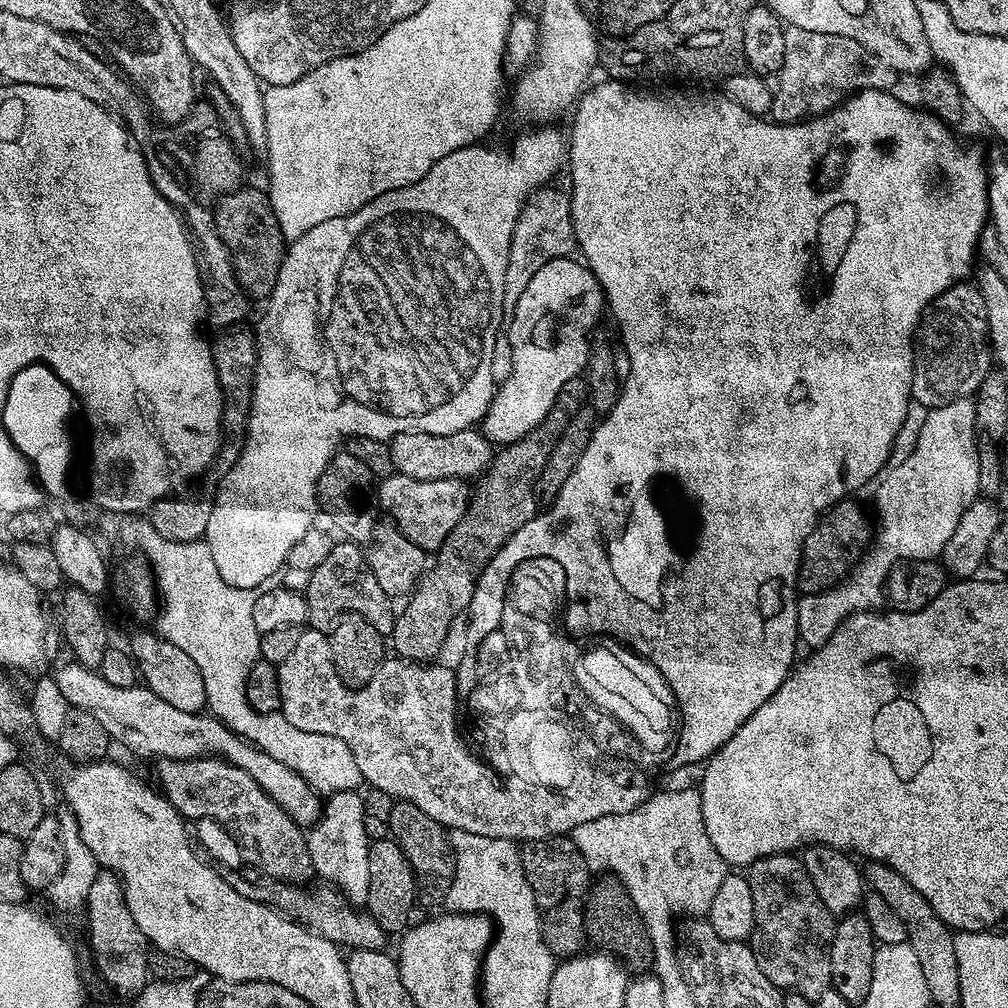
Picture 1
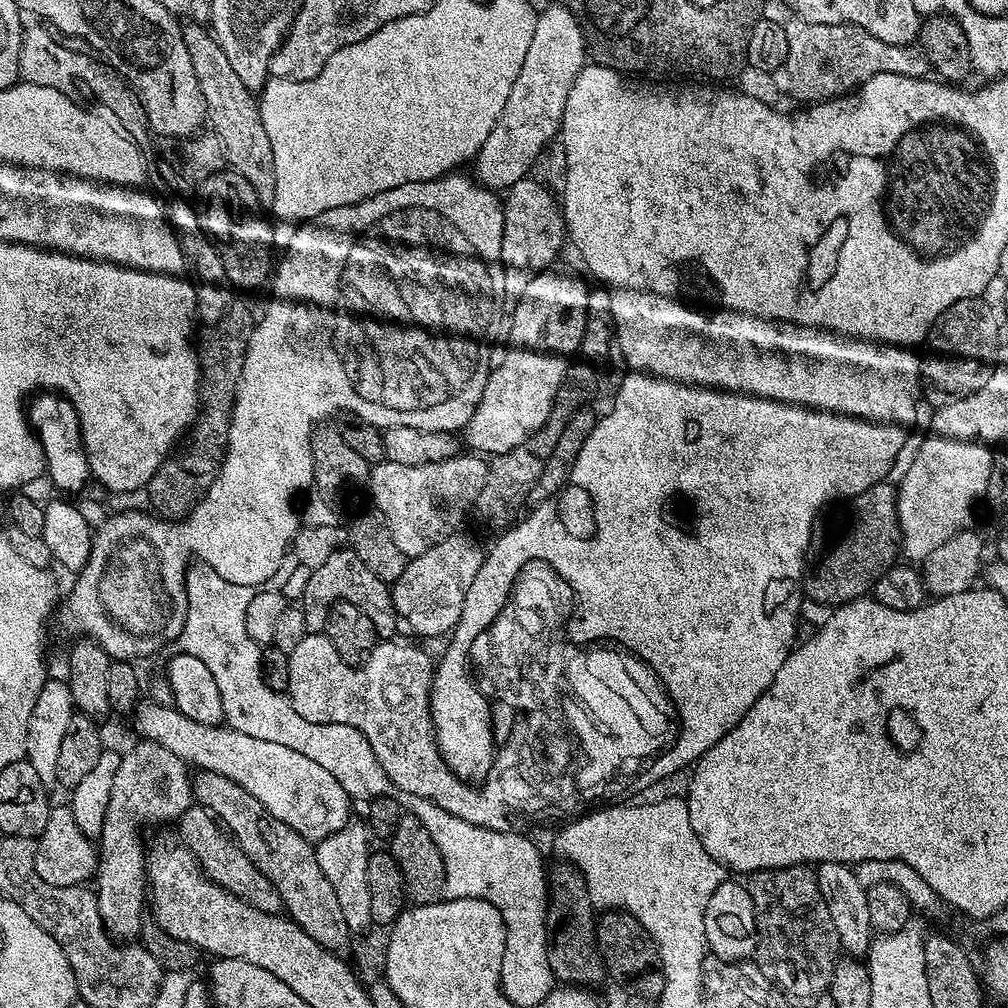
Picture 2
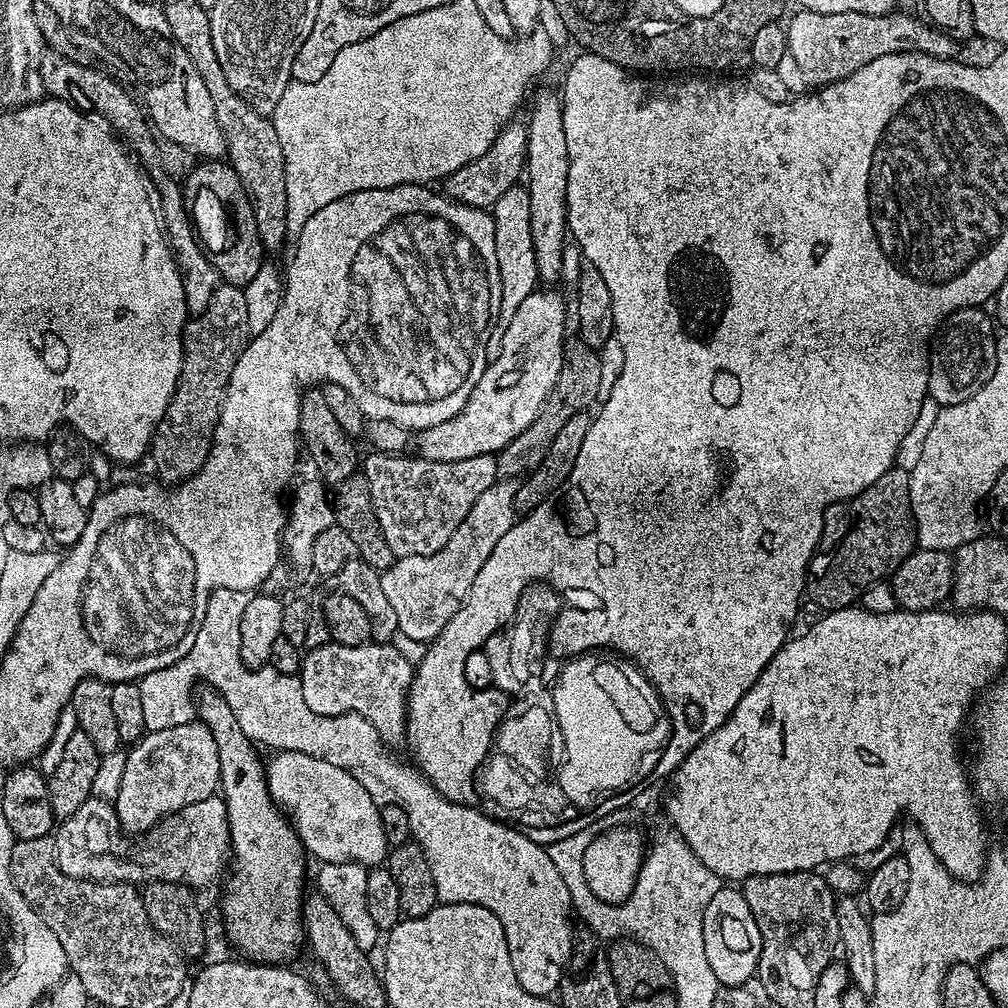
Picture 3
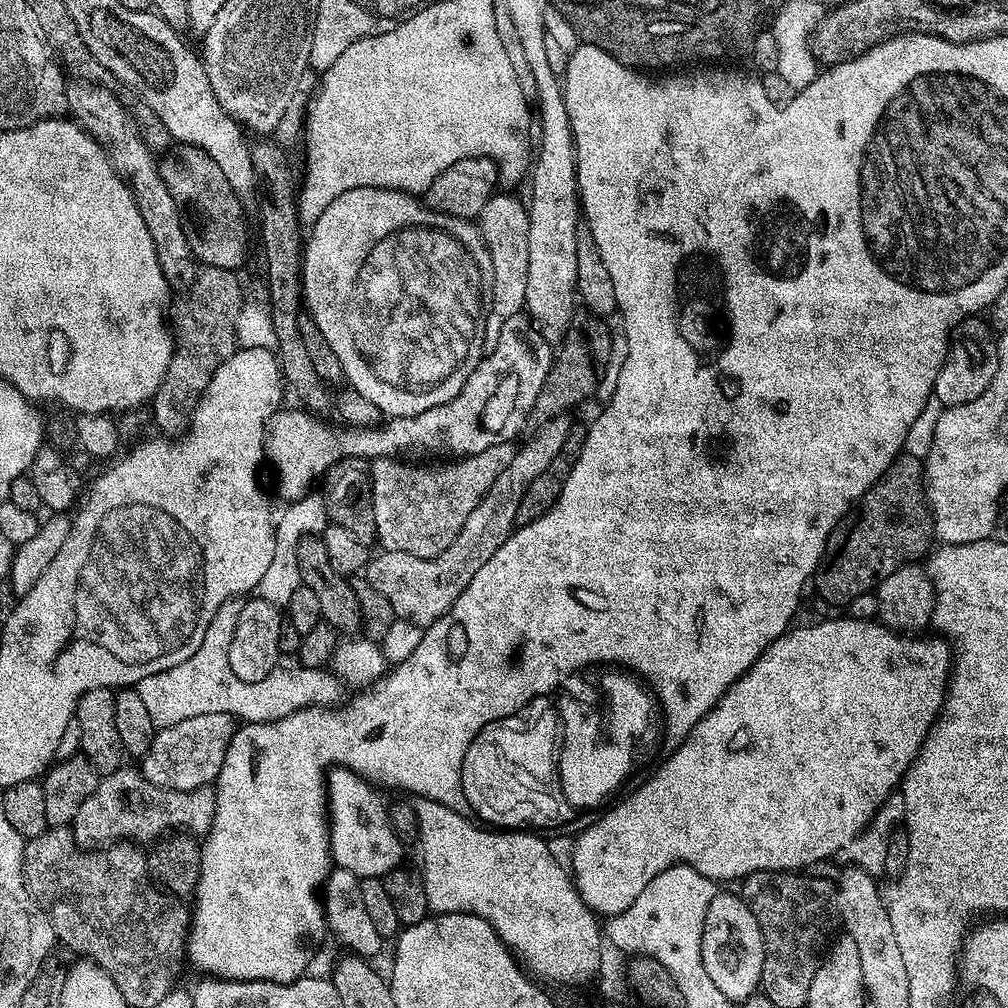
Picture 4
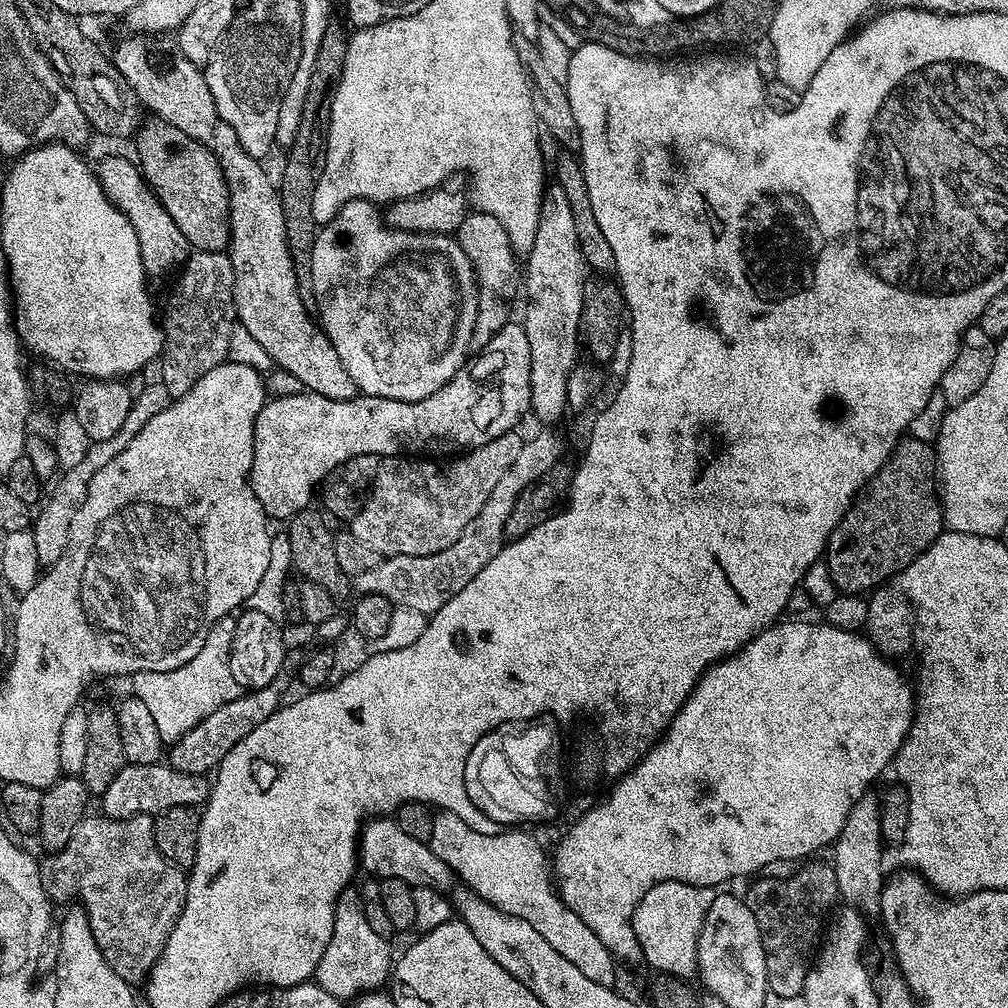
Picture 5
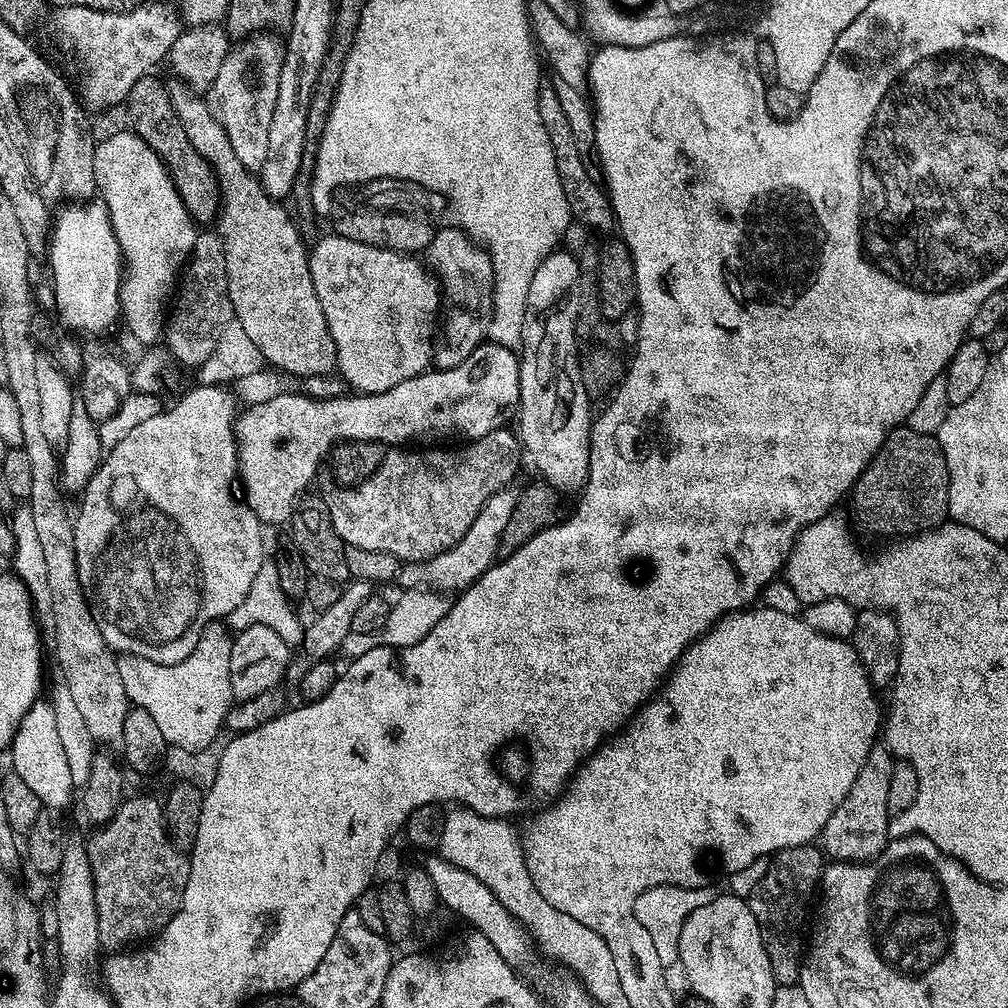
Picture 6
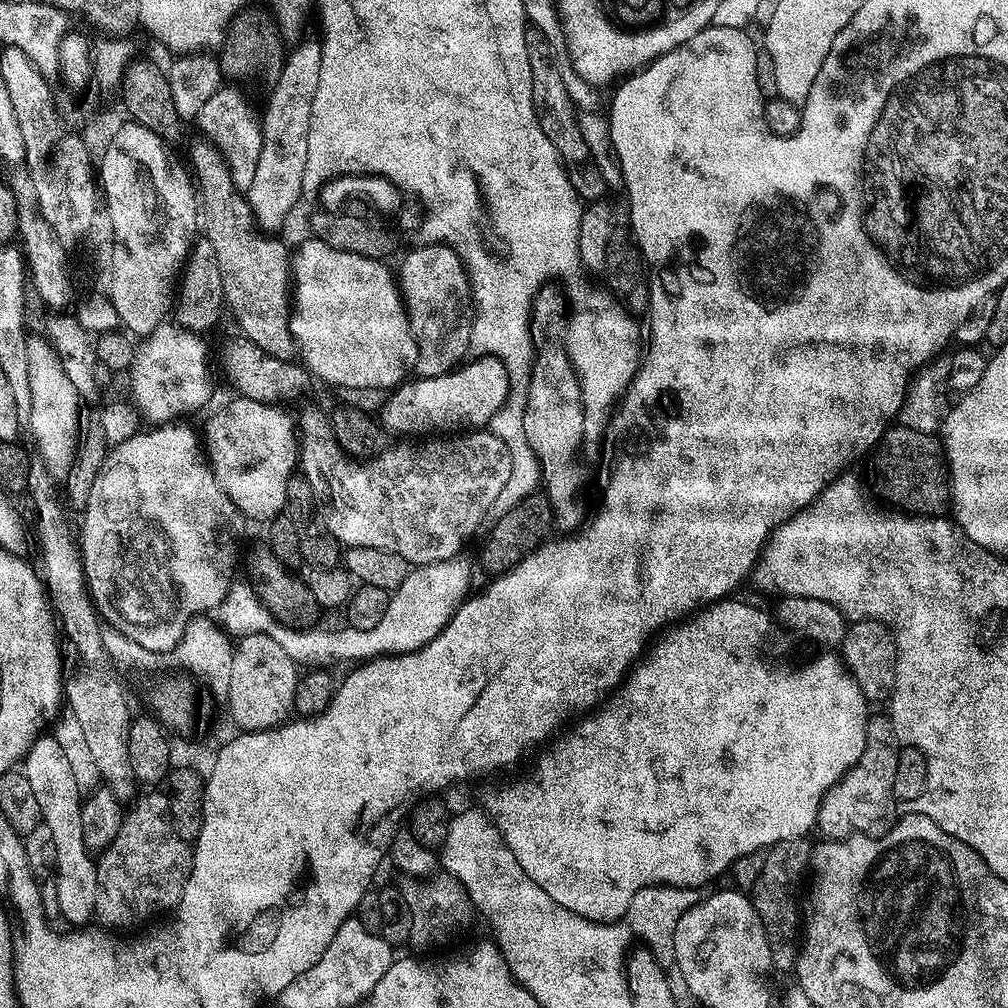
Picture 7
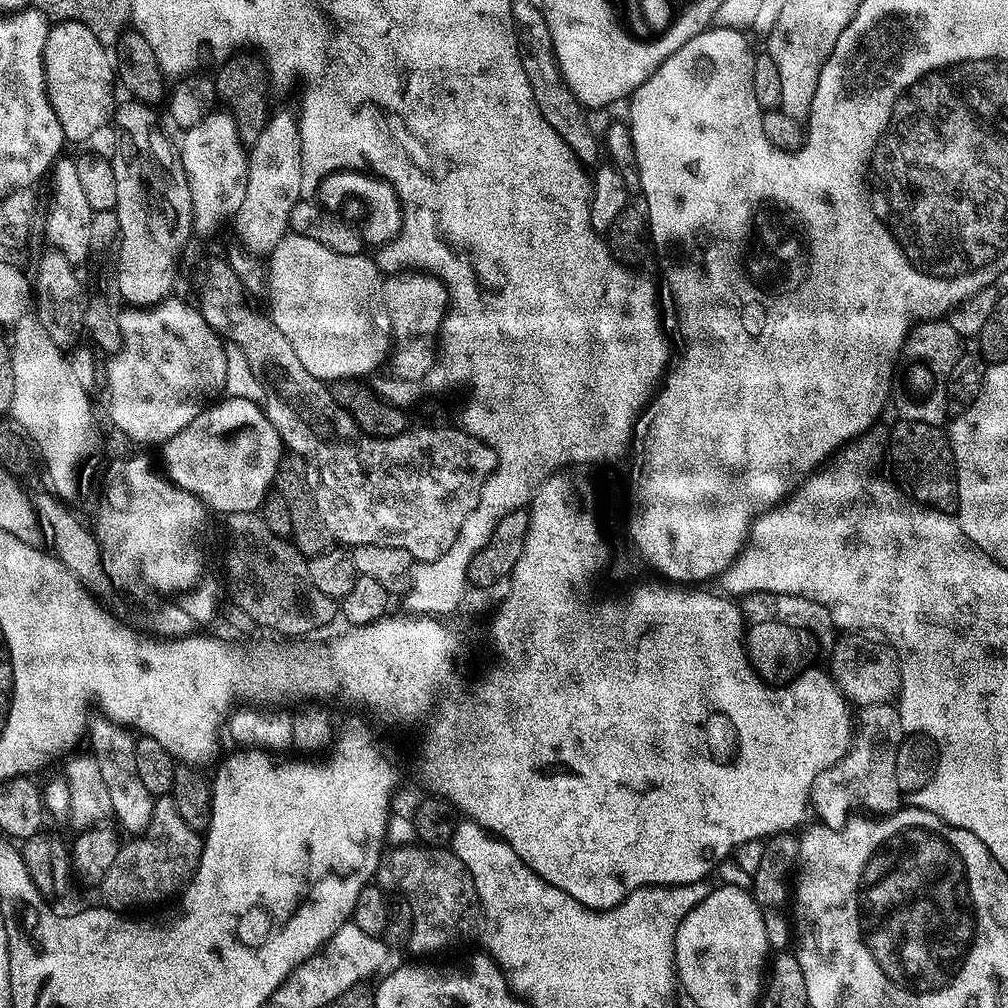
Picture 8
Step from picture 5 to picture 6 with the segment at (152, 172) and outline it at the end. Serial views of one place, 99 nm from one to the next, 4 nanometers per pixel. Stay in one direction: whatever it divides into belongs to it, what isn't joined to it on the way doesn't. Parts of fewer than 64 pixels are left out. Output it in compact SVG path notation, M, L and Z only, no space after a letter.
M152 74L138 78L130 90L126 101L128 116L132 119L131 131L158 154L158 158L168 169L170 178L186 206L186 210L197 225L208 226L215 221L220 211L220 183L216 180L216 172L208 165L206 158L194 150L190 138L186 138L186 130L182 130L182 122L178 122L178 114L168 97L167 87L159 84Z

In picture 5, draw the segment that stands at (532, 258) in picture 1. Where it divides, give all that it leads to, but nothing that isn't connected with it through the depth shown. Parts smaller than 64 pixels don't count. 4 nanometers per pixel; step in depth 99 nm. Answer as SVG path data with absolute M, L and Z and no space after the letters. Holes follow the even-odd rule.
M469 211L467 218L458 226L454 233L456 240L466 250L466 254L474 261L478 273L478 316L483 321L485 333L491 334L509 323L508 303L515 298L516 292L522 288L522 264L518 261L518 253L513 250L510 238L498 222L485 212ZM484 320L488 320L484 324Z

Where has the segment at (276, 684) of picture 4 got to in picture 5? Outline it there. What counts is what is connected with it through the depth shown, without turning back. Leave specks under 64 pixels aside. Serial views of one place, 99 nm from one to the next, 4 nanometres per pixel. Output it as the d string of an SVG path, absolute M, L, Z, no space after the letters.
M230 615L219 618L219 623L215 631L212 632L212 636L216 640L214 644L219 645L212 652L219 657L218 663L221 665L219 671L216 672L220 681L219 686L202 686L202 684L210 684L212 680L208 676L204 676L204 680L202 680L202 674L198 678L198 670L196 670L196 676L194 676L192 670L190 670L190 674L180 674L177 668L165 672L146 670L134 674L130 678L131 695L137 696L150 709L150 715L153 716L154 722L158 726L158 734L165 742L180 740L188 731L193 730L194 726L198 726L208 714L212 714L214 710L225 705L226 702L231 702L240 696L239 683L234 681L234 674L227 666L232 648L232 635L235 629L236 616Z

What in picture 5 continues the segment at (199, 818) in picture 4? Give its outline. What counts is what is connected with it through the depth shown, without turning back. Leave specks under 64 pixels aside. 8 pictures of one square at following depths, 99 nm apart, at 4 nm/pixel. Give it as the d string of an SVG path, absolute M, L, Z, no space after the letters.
M126 763L124 769L114 778L102 796L103 815L111 820L125 820L131 816L157 817L161 812L174 806L190 806L196 808L207 801L210 784L204 776L195 776L180 772L167 763L152 765L134 765Z

